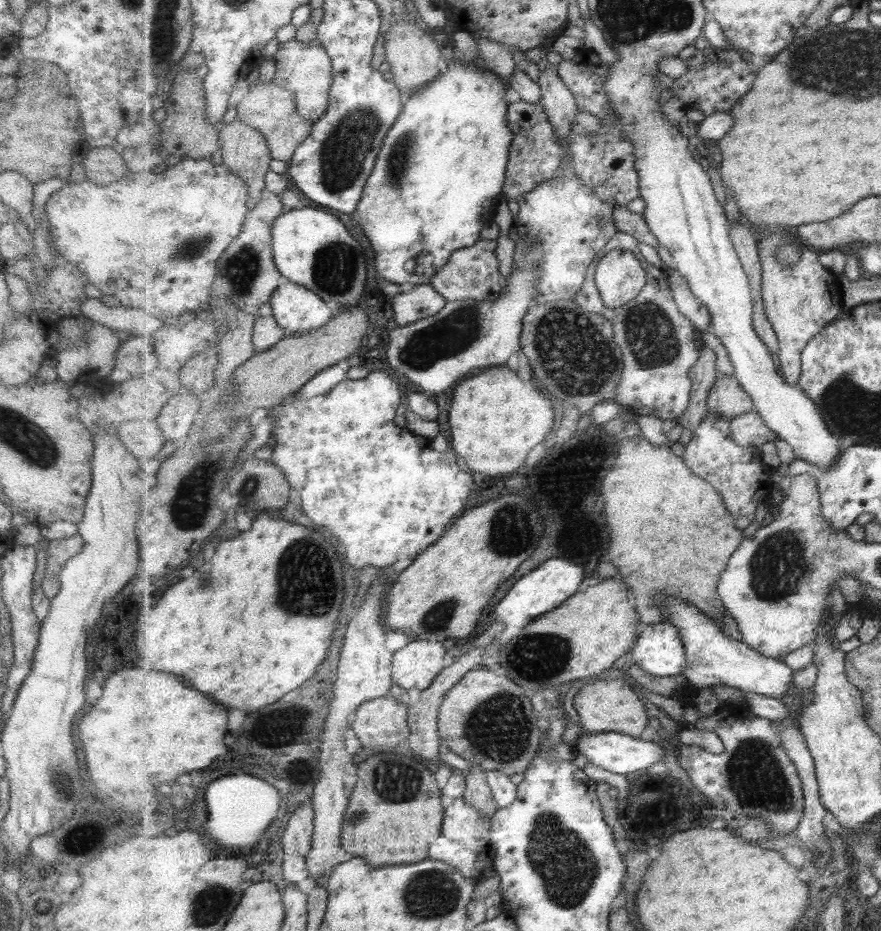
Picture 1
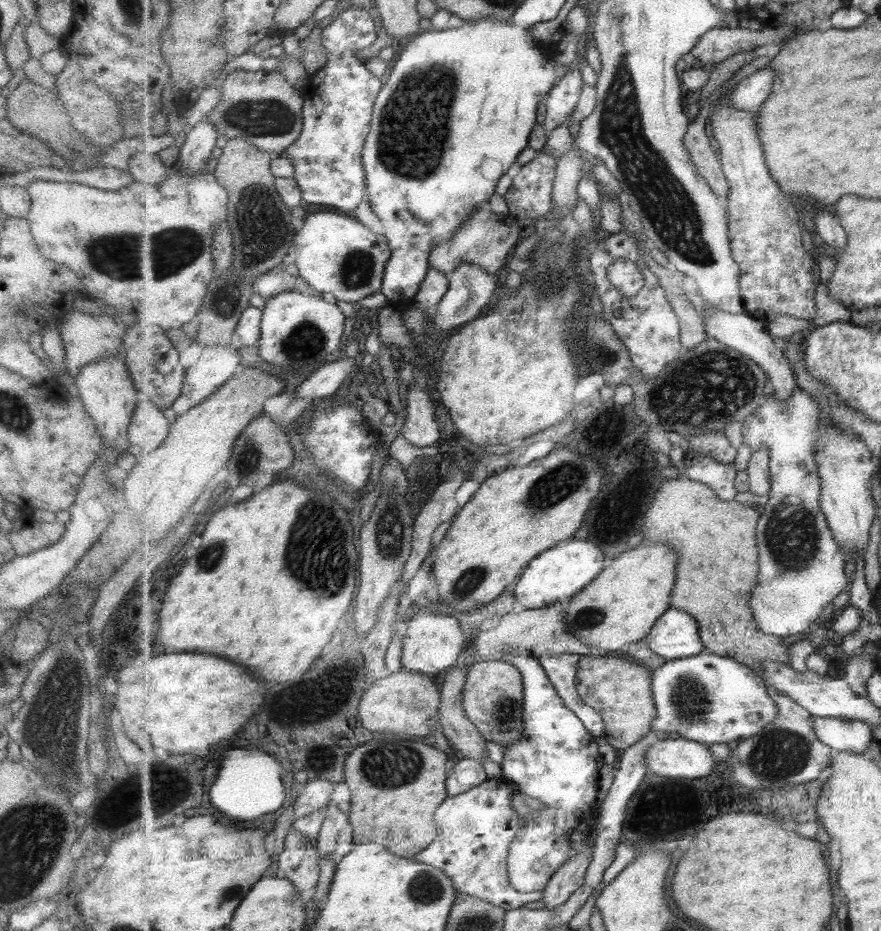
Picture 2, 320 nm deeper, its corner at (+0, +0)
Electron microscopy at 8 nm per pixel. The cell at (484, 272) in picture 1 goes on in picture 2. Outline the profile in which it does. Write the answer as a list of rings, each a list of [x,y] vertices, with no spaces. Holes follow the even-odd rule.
[[[489,201],[483,202],[476,213],[452,234],[451,240],[433,248],[430,269],[437,268],[440,272],[452,275],[457,272],[457,268],[461,268],[461,264],[477,264],[495,275],[495,272],[508,265],[514,249],[523,238],[524,227],[518,219],[510,214],[495,213]]]

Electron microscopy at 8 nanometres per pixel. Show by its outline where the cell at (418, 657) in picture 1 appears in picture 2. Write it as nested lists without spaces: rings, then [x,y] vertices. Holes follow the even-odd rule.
[[[421,608],[408,619],[408,628],[405,630],[402,646],[404,668],[426,675],[434,675],[437,672],[443,672],[443,670],[449,671],[457,664],[459,654],[465,649],[464,627],[453,616],[448,614],[443,616],[437,610]]]

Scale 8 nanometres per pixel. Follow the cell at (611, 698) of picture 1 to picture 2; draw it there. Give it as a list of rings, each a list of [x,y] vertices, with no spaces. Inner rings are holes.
[[[582,655],[578,668],[578,691],[585,704],[604,716],[605,739],[612,748],[629,750],[652,732],[657,705],[653,696],[652,671],[635,660],[616,656]]]

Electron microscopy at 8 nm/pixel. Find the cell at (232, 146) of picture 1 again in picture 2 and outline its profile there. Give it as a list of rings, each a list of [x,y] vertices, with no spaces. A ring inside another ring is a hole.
[[[242,138],[224,141],[222,145],[215,175],[229,195],[229,226],[233,232],[235,252],[231,270],[216,276],[200,309],[201,328],[196,342],[203,346],[237,343],[236,328],[245,310],[250,308],[255,280],[285,260],[299,230],[299,224],[293,224],[293,209],[285,204],[276,187],[276,176],[272,173],[275,155]]]

